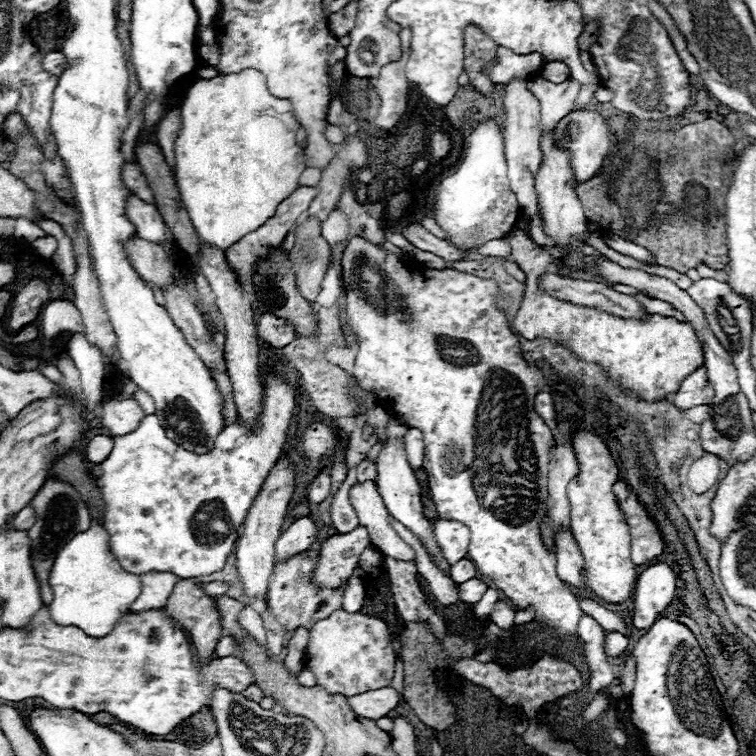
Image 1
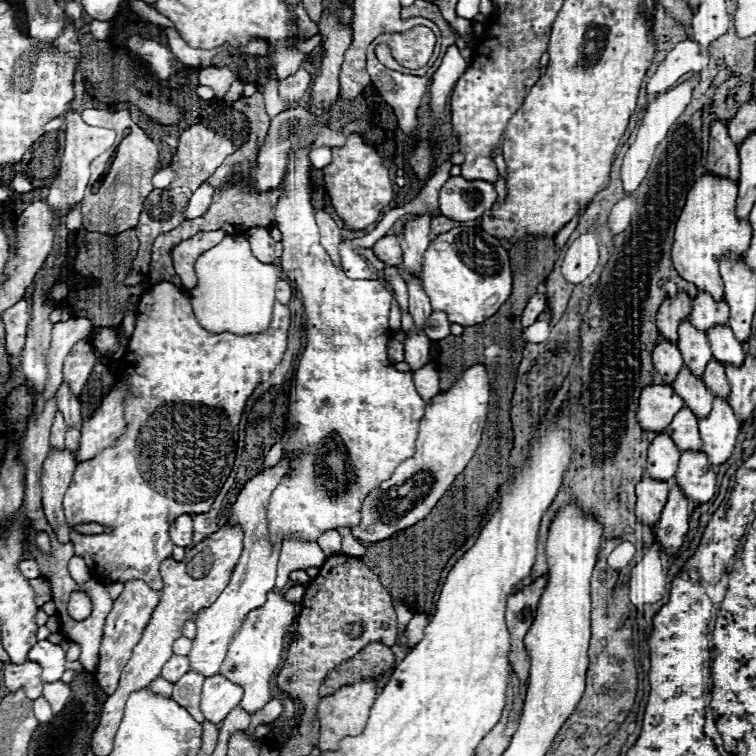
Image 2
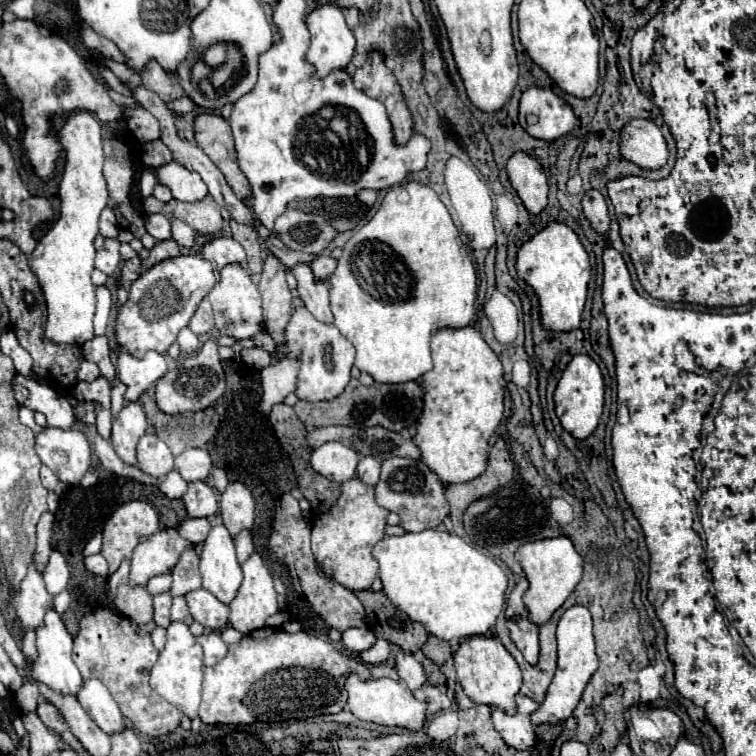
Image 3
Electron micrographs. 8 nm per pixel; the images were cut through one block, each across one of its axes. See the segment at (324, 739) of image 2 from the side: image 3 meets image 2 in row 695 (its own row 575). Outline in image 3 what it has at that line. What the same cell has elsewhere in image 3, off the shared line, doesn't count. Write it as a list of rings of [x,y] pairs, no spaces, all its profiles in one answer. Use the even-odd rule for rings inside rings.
[[[358,478],[342,484],[342,494],[336,506],[330,512],[320,514],[314,520],[312,530],[312,552],[332,580],[348,590],[366,590],[372,586],[378,574],[378,562],[372,550],[386,536],[388,514],[390,512],[376,502],[374,486],[368,486]]]

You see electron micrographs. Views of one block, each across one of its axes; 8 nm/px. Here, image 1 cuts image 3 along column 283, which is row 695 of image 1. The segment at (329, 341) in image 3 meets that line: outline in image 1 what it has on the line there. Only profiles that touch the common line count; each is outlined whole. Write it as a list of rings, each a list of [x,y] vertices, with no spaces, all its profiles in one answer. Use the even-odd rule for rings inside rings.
[[[338,610],[326,620],[318,620],[310,630],[310,642],[306,648],[306,666],[314,672],[318,686],[334,694],[354,696],[368,692],[370,688],[384,688],[394,678],[394,648],[388,626],[364,612],[350,614]]]

